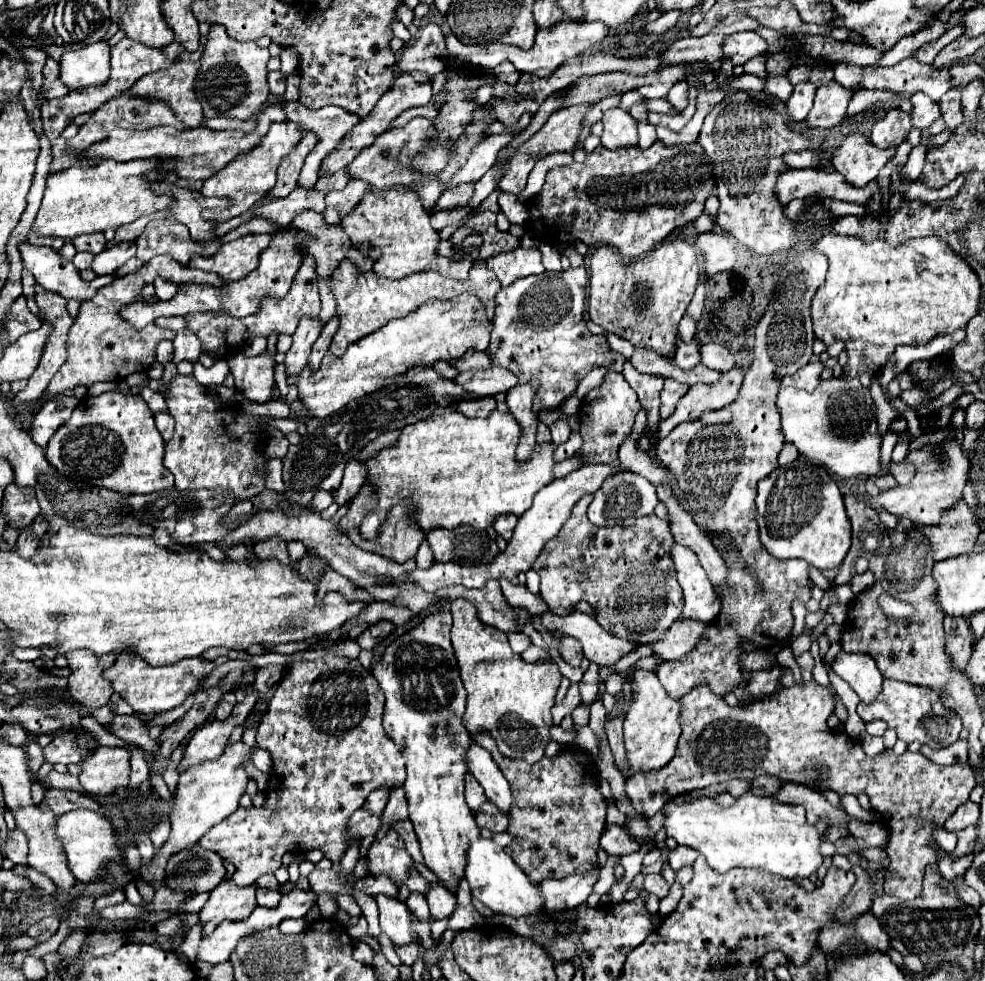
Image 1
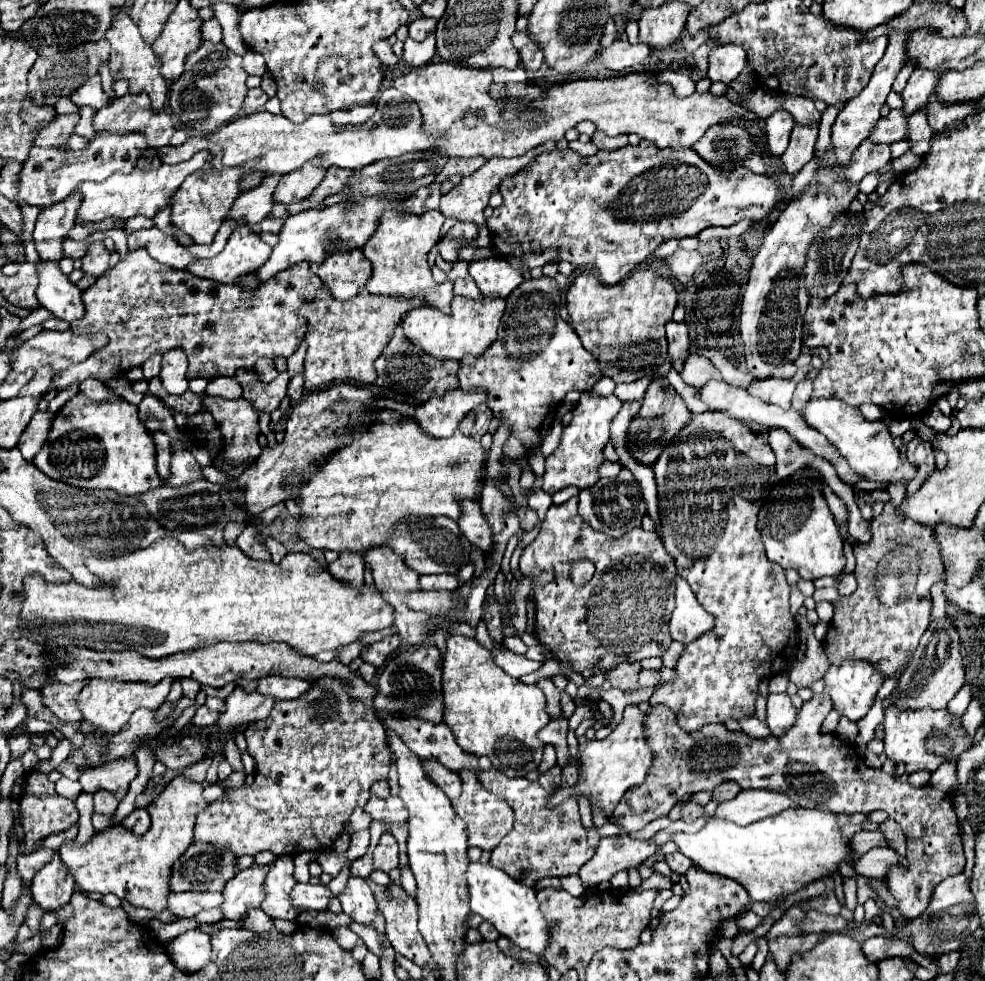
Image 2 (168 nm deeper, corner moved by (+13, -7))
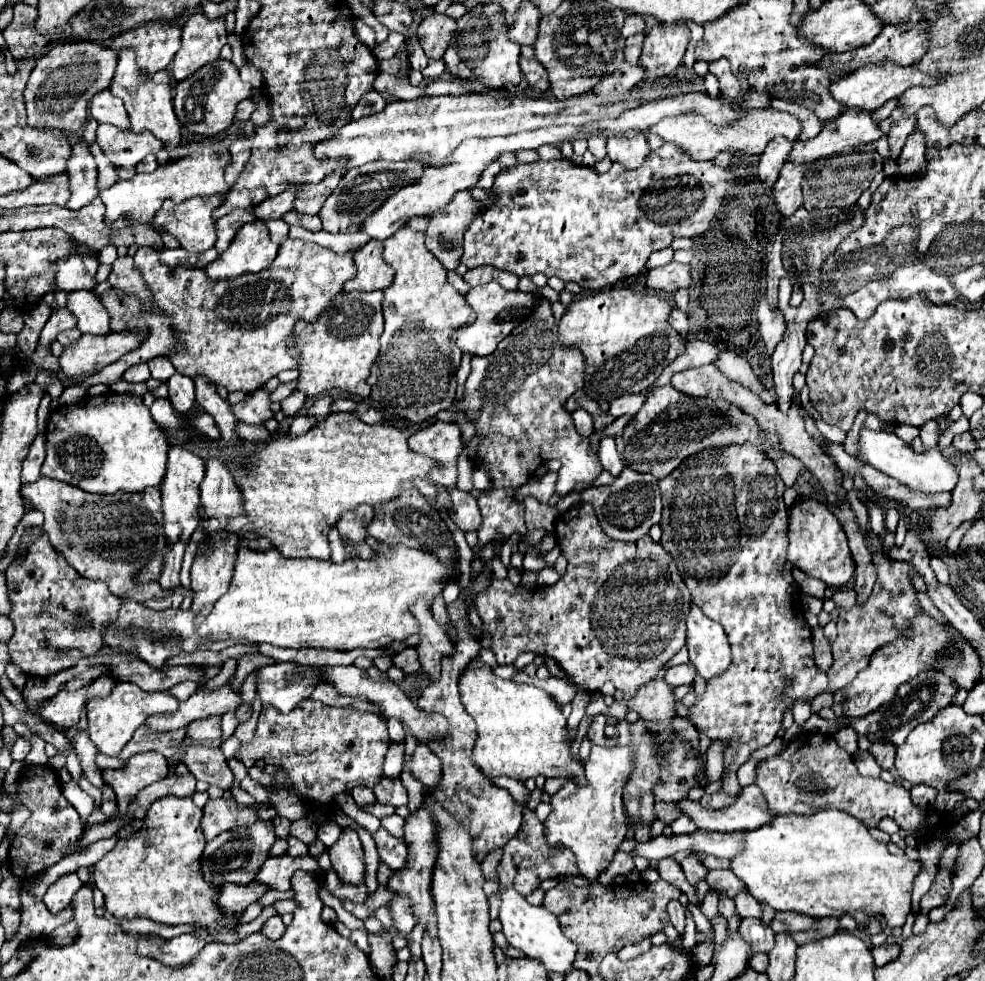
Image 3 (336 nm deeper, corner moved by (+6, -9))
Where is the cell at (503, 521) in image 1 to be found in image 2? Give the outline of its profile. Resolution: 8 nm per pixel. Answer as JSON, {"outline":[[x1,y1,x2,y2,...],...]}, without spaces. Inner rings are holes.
{"outline":[[464,500,464,516,460,516,458,526,464,532,464,536,468,536,468,540,472,540,474,546,478,546,484,552,492,550,492,544,494,544,492,530,476,500]]}

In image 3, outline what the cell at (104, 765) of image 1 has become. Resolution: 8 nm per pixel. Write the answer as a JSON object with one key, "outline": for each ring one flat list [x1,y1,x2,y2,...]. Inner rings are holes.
{"outline":[[159,752,135,754,127,760,129,764,121,770,105,770,103,780,115,790,119,802,119,814,129,812,129,804,137,792,169,774,169,762]]}

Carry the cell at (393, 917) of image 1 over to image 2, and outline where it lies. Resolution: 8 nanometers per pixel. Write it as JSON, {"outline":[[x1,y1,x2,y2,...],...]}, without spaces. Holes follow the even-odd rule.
{"outline":[[348,878,348,886,338,898,342,902,342,912,348,914,354,922,360,922,364,926,374,926,380,910,366,880]]}

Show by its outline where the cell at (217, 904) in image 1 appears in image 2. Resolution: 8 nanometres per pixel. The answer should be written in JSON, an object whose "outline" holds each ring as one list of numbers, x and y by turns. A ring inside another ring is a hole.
{"outline":[[252,864,248,870,242,870,234,878,230,878,222,890,224,902,220,904,220,910,224,914,224,920,240,920,250,906,260,906,264,900,262,884,264,876,270,866,258,868]]}

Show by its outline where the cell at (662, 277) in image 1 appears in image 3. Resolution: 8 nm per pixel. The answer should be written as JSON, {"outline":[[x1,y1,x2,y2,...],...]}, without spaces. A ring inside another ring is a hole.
{"outline":[[611,288,601,290,591,296,575,300,559,322,559,342,561,346,577,348,585,356,585,394,595,402,611,402,623,394,639,394,649,388,665,366,669,366,677,356,685,352,685,340,667,322,671,304,653,290,633,290,633,288]]}

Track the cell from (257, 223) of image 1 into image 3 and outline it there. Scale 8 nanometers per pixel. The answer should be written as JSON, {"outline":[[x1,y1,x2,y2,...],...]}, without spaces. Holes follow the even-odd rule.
{"outline":[[291,226,291,232,289,232,289,238,301,238,301,240,309,240,309,242,315,242,315,244,321,244,321,246,327,246,331,250,335,250,337,254,345,254,347,250,357,250,361,246,365,246,371,236,365,234,365,232,355,232,355,234,327,234,325,230,321,232,309,232,305,228,299,228,299,226]]}

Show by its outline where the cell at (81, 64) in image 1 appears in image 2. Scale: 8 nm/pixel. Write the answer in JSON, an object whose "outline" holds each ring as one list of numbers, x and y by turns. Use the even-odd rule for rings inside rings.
{"outline":[[94,74,92,78,88,78,88,82,84,86,80,86,76,92,72,92,70,100,82,108,82,106,90,106,94,110,104,108,104,104,110,104,110,98,102,92,102,84,100,84,100,76]]}

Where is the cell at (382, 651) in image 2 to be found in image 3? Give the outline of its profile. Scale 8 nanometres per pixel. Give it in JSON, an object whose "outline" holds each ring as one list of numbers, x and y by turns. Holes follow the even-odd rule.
{"outline":[[407,648,407,650,399,652,397,656,393,656,393,662,395,662,395,666,401,668,405,674,417,674,419,668,421,668,415,648]]}

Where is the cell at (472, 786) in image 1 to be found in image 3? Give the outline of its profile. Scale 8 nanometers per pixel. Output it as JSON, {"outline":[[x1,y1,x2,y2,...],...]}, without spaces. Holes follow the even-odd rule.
{"outline":[[417,744,415,752,409,760,409,772,429,788,439,784,439,774,441,774,439,758,435,758,435,754,431,754,427,744]]}

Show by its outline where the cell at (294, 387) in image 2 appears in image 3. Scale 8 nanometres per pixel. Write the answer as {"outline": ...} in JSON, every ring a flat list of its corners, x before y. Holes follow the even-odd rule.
{"outline":[[295,390,291,396,287,396,285,400,281,400,281,412,283,412,285,416,295,416,295,414,299,414,301,408,305,406,305,400,307,400,307,396,305,396,303,392]]}

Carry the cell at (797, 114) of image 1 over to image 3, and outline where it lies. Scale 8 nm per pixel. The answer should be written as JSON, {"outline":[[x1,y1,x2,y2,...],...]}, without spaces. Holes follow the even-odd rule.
{"outline":[[775,138,775,142,767,144,767,150,761,154,759,160,759,170,757,170,757,178,759,182,765,184,767,190,773,188,773,184,779,178,779,172,787,160,787,154,791,152,793,142,783,142,783,138]]}

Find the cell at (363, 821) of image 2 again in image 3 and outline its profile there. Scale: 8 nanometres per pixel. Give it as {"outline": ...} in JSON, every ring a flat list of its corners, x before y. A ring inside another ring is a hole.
{"outline":[[375,802,375,804,367,804,367,806,363,806,363,810,365,812,369,812,369,814,373,814,373,816,389,816,389,814,393,814,395,812,395,808,391,806,391,804,379,804,379,802]]}

